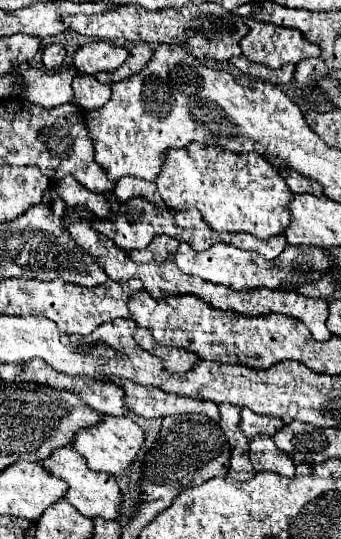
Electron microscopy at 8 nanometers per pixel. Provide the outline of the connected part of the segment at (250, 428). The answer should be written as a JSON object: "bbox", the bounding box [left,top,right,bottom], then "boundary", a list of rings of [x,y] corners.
{"bbox":[238,409,284,441],"boundary":[[[242,409],[240,411],[238,429],[246,435],[248,441],[252,441],[254,437],[264,437],[264,435],[272,437],[282,425],[284,425],[284,421],[280,417],[258,415],[258,413],[252,413],[250,409]]]}

